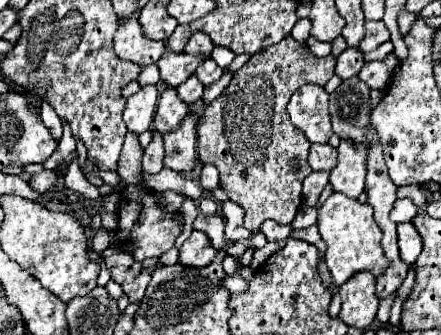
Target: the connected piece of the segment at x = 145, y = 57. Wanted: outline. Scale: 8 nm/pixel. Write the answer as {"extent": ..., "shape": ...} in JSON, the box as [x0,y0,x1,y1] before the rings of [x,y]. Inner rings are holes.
{"extent":[114,18,166,66],"shape":[[[130,18],[116,30],[114,50],[122,60],[134,62],[138,66],[150,66],[160,60],[160,56],[166,50],[166,44],[144,38],[138,20]]]}

